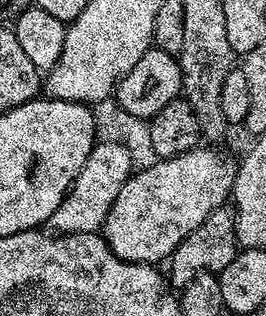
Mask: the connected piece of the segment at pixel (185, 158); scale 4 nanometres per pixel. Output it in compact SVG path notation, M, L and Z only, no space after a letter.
M200 144L181 156L158 159L156 166L136 169L117 192L113 208L103 221L102 235L109 248L126 262L159 264L171 254L213 212L232 197L235 189L236 159L226 158L214 145Z

